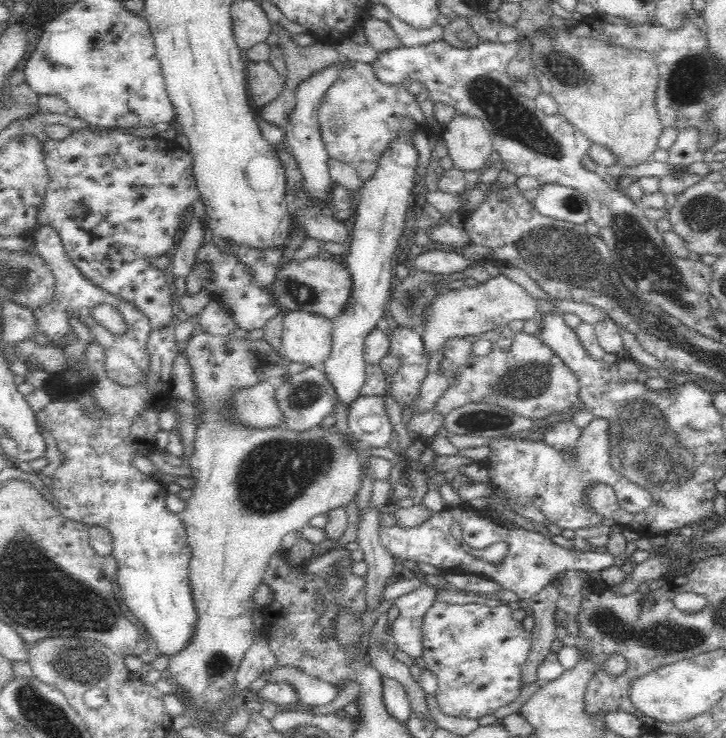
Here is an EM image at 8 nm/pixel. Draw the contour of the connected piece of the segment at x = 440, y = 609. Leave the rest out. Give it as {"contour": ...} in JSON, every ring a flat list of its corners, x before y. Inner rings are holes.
{"contour":[[436,601,425,614,421,634,421,657,427,668,436,675,438,688,432,696,436,698,438,711,446,716,482,720,510,704,518,696,520,667,526,662,531,647,531,633,522,627,521,622,512,619,506,602,498,606,484,603,451,604]]}

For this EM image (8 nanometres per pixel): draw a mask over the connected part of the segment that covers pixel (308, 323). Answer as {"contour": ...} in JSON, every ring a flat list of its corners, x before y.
{"contour":[[285,311,283,315,281,355,289,363,323,367,334,342,332,322,308,312]]}

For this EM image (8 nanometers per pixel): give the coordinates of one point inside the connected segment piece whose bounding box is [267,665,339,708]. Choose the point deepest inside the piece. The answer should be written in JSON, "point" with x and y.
{"point":[312,691]}

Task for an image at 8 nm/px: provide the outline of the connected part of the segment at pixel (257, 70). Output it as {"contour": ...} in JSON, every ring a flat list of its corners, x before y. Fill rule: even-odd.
{"contour":[[247,60,245,75,250,96,260,107,270,104,283,90,283,81,269,60]]}

